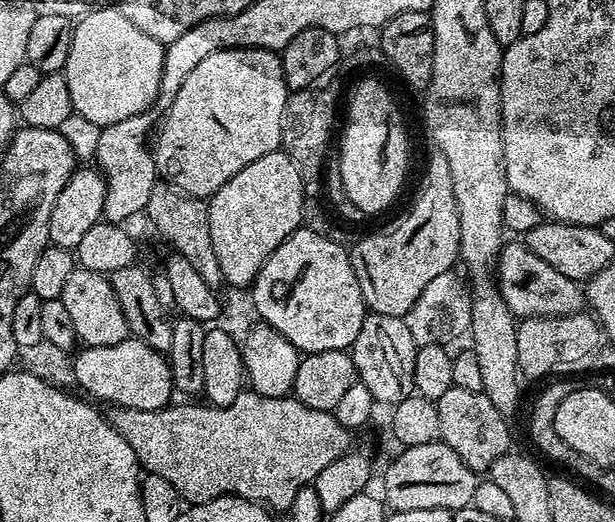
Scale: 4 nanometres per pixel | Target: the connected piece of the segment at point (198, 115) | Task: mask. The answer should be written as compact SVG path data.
M244 48L218 50L213 56L205 56L205 60L185 76L185 84L181 84L177 96L166 107L164 114L167 115L161 118L159 139L153 142L158 177L190 198L210 199L221 184L237 176L245 164L253 164L253 160L261 160L261 156L280 149L288 93L283 59L276 51Z

